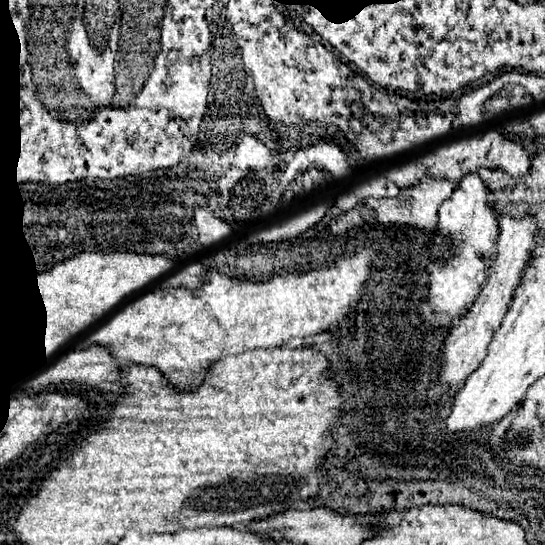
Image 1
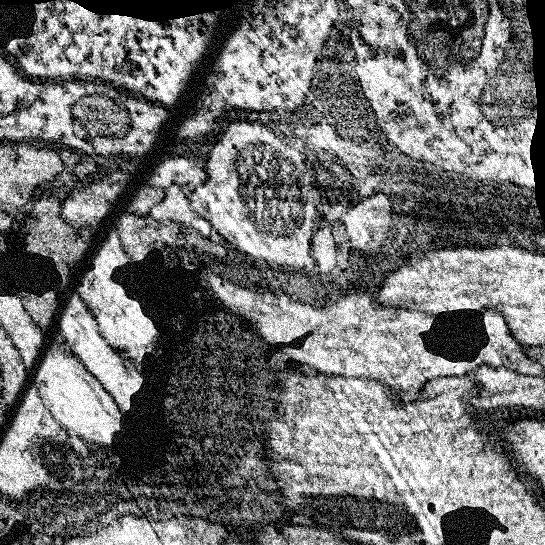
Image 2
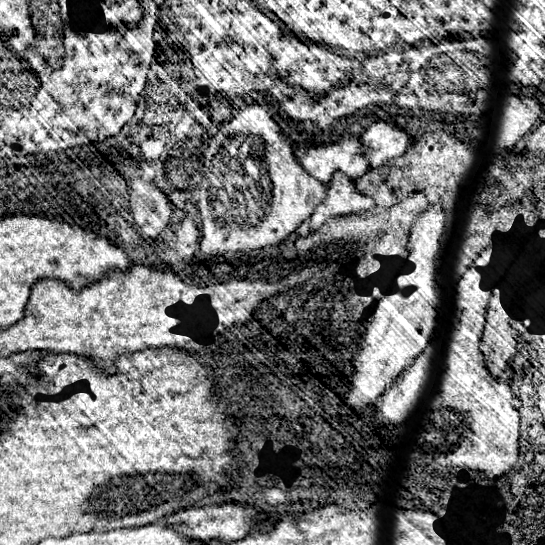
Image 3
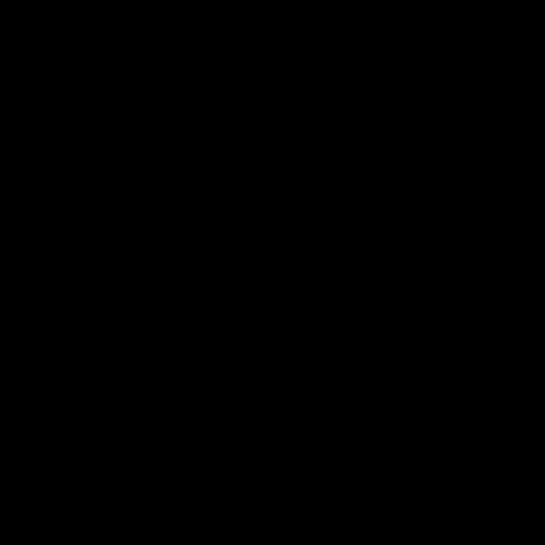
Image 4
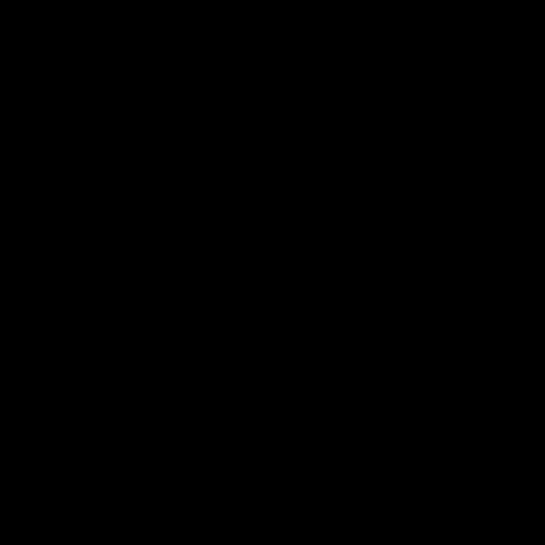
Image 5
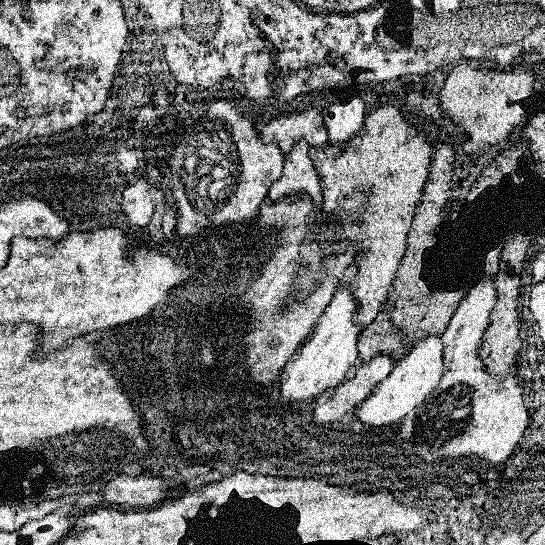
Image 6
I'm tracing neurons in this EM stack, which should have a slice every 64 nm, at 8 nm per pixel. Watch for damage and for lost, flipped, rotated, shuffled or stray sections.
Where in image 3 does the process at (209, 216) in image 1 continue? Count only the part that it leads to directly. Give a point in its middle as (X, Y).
(151, 209)

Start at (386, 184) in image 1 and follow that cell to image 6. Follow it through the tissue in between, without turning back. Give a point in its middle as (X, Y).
(299, 176)

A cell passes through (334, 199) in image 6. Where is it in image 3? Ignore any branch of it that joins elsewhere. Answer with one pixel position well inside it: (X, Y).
(440, 166)

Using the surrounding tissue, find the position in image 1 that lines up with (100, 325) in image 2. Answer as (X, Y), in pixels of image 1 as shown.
(468, 316)

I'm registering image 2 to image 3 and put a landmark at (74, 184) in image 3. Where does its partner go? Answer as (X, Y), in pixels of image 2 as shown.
(449, 215)

